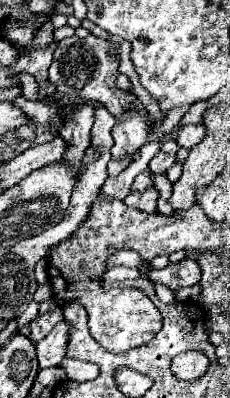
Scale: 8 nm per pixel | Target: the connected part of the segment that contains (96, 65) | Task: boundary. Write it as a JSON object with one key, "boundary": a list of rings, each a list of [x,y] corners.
{"boundary":[[[73,36],[73,38],[65,38],[59,42],[57,50],[55,50],[55,58],[53,64],[49,68],[49,80],[53,84],[57,84],[57,90],[65,96],[77,96],[83,100],[93,100],[93,102],[101,102],[105,104],[105,108],[115,116],[121,118],[125,112],[131,110],[135,96],[127,94],[119,88],[115,88],[115,80],[119,76],[117,72],[119,60],[117,60],[117,46],[99,40],[95,36],[89,36],[85,40]]]}

